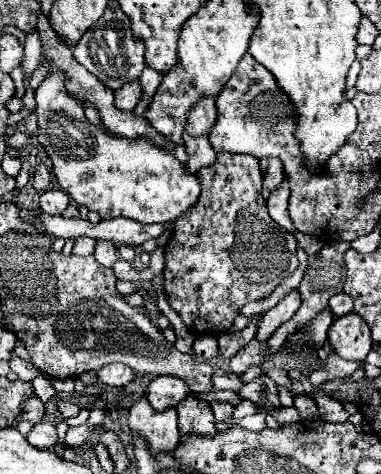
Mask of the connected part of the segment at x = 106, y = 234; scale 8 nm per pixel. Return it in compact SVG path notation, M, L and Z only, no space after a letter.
M114 218L92 224L92 236L98 240L112 240L114 244L138 246L156 238L162 232L162 224L138 224L136 220Z

